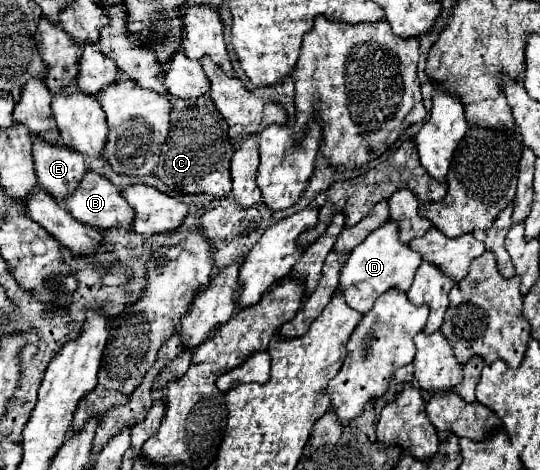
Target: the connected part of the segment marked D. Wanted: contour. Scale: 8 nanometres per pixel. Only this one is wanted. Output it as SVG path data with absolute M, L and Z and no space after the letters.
M387 220L383 226L373 230L359 246L353 248L349 260L341 268L341 282L339 288L345 294L347 304L359 312L369 312L375 298L387 292L389 288L407 290L411 286L411 280L415 276L415 270L421 264L421 254L413 252L409 244L403 244L399 240L399 228L393 220Z

